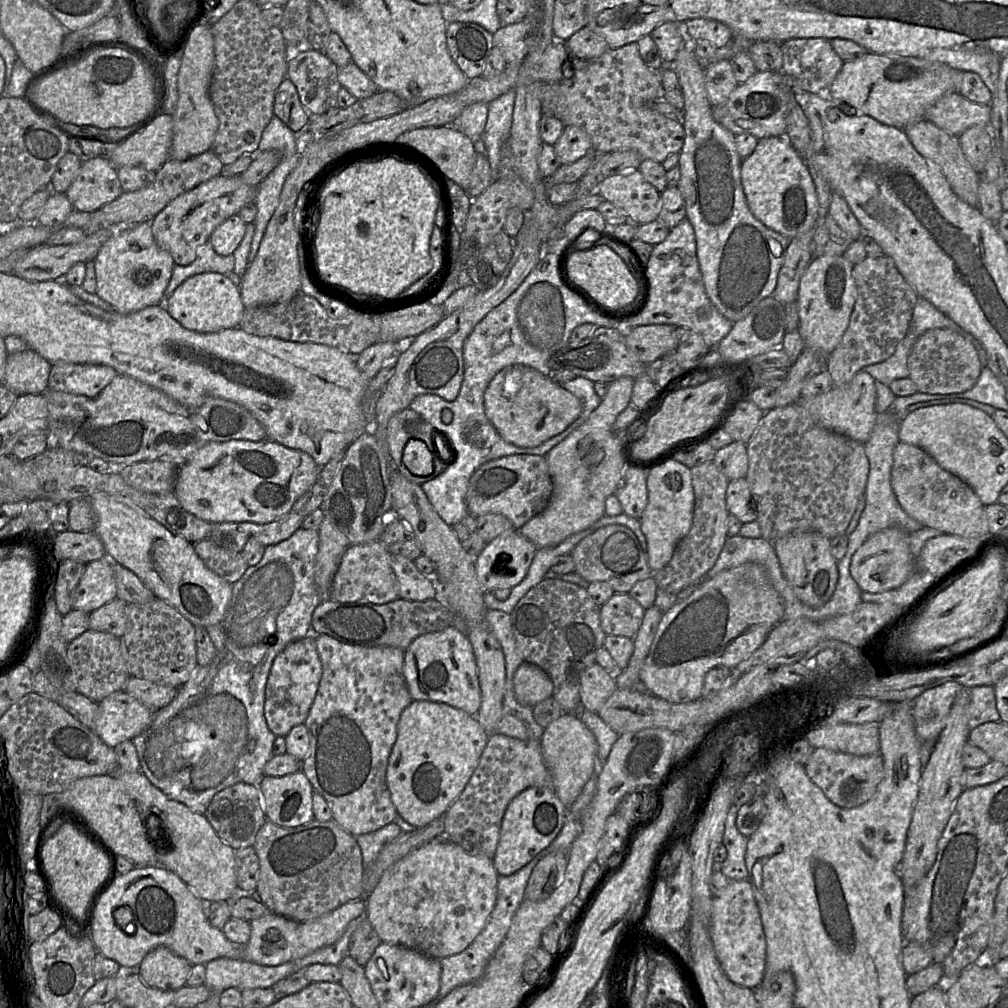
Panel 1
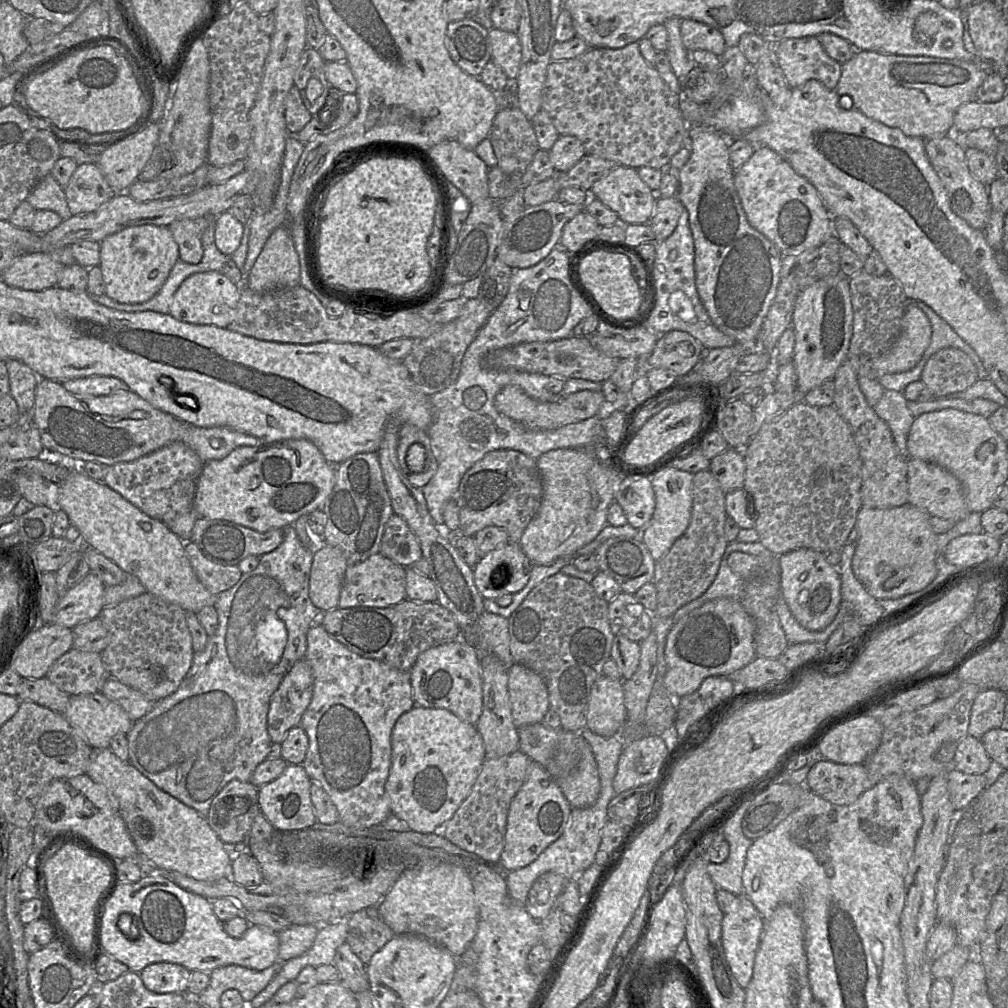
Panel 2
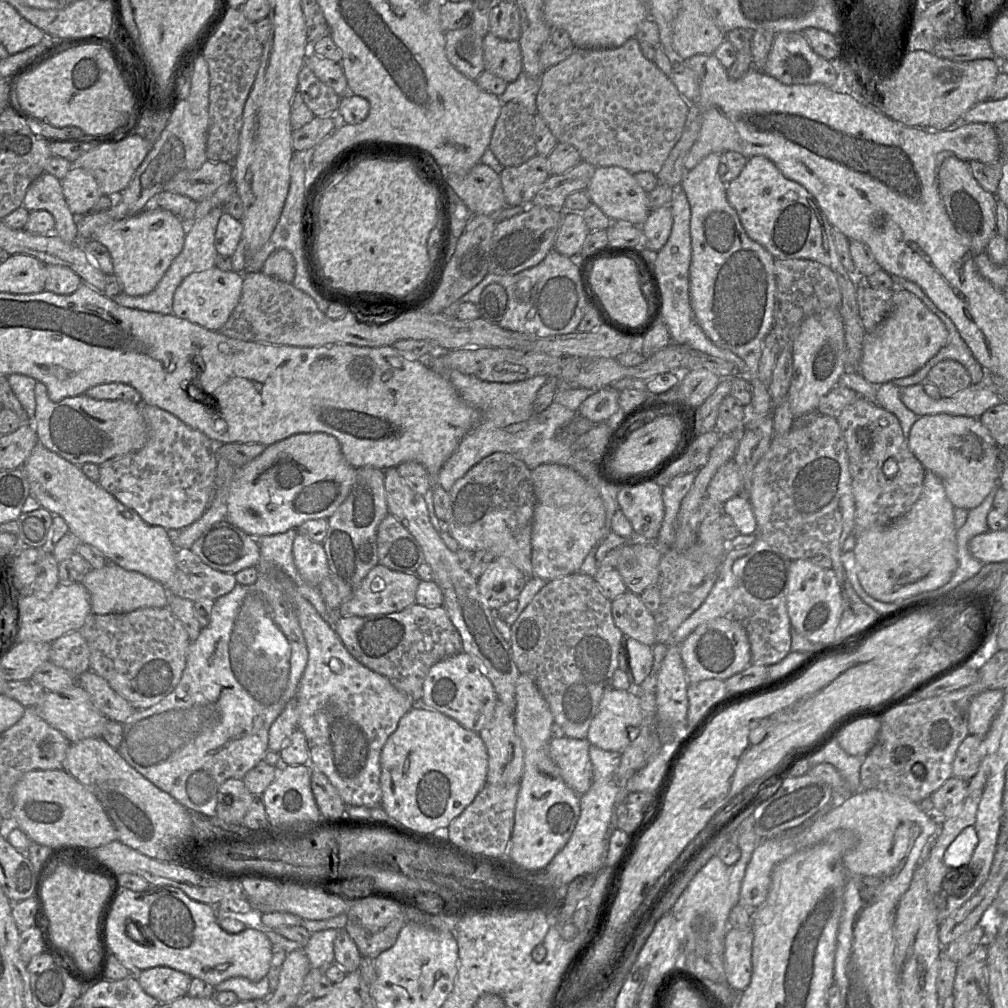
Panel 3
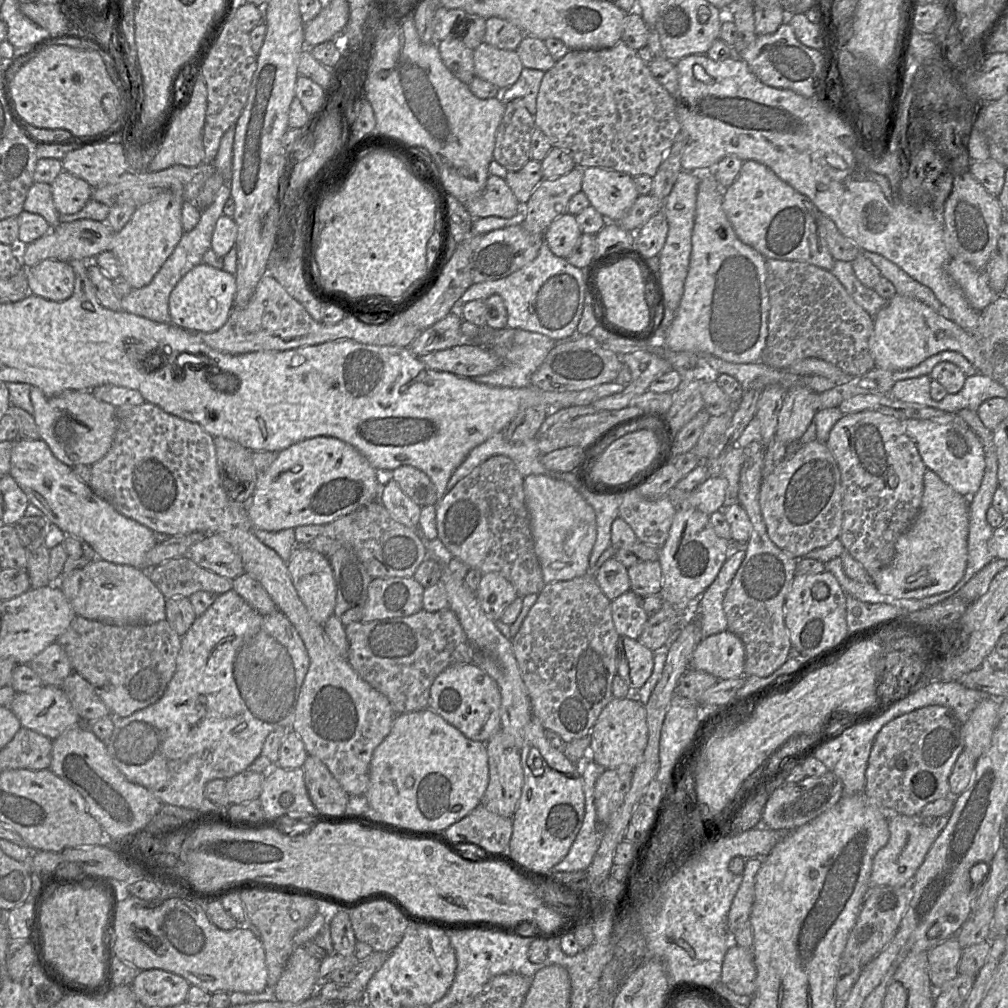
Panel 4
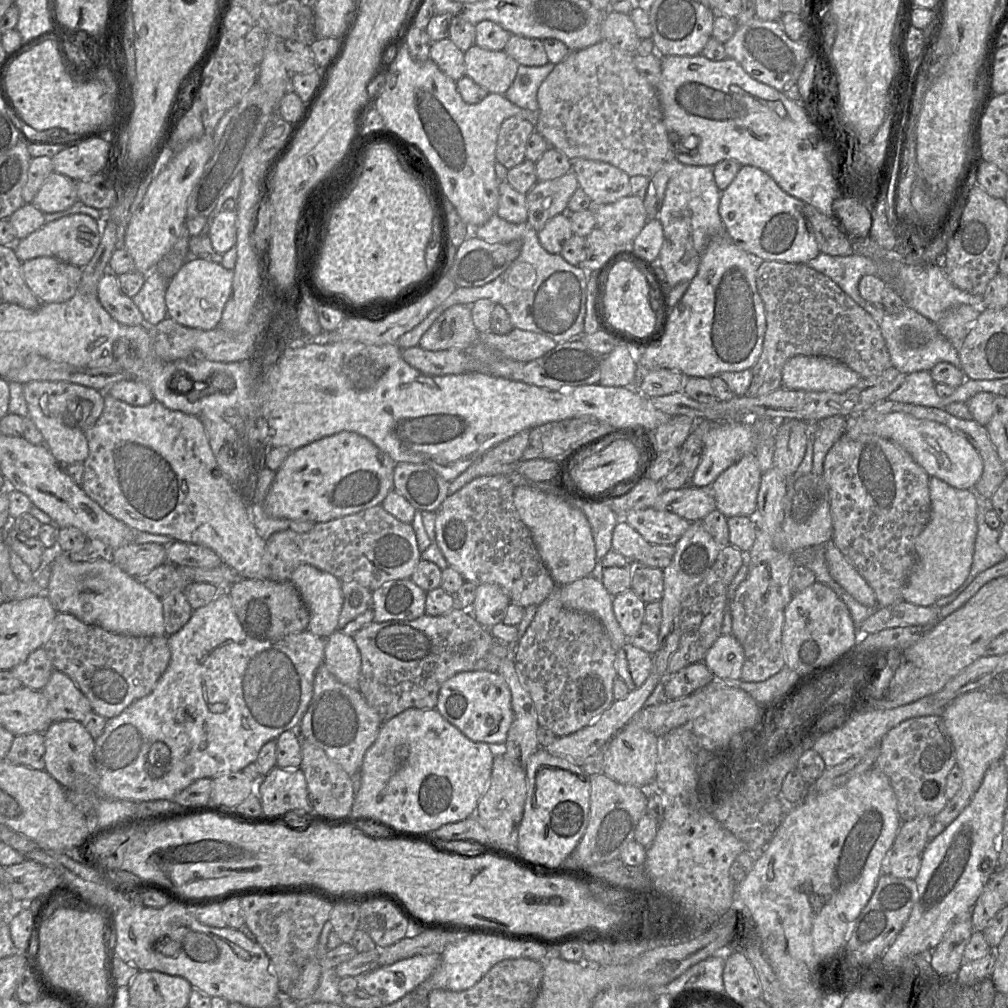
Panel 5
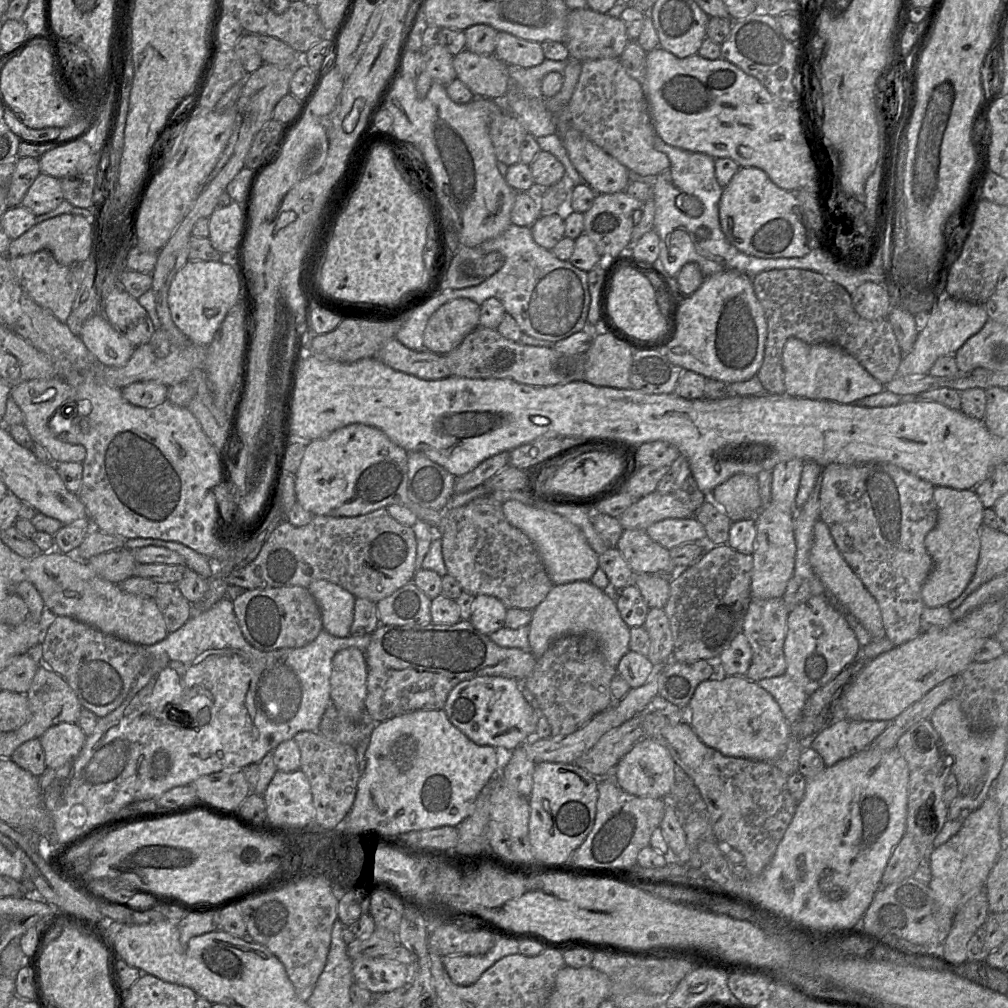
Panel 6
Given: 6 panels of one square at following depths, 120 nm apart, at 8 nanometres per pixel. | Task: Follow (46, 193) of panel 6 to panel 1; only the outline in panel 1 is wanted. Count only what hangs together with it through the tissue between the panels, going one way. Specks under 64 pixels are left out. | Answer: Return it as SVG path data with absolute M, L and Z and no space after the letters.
M94 158L83 162L65 195L74 211L94 212L122 194L117 168L110 160Z

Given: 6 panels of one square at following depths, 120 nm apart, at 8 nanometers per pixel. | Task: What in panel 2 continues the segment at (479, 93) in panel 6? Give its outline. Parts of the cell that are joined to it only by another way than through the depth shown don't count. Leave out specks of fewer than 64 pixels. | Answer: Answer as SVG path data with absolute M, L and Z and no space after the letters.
M497 28L488 30L491 44L491 60L499 66L510 81L518 75L522 49L518 35Z

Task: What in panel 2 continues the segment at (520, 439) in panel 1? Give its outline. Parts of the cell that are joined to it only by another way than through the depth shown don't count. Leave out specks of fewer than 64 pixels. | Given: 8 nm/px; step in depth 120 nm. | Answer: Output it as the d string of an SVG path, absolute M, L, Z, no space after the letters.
M507 386L500 390L495 396L495 407L503 415L509 417L515 422L523 425L524 427L531 430L554 430L563 427L568 424L578 423L597 415L605 405L605 397L601 392L594 392L588 390L582 390L569 395L558 394L559 398L554 402L539 402L529 397L520 387L518 386Z

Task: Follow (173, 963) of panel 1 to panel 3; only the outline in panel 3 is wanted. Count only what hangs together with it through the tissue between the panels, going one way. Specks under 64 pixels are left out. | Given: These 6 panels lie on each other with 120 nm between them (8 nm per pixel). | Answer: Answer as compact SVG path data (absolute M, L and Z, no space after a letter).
M157 966L142 970L138 982L148 995L159 1003L169 1003L187 995L191 979L184 972Z

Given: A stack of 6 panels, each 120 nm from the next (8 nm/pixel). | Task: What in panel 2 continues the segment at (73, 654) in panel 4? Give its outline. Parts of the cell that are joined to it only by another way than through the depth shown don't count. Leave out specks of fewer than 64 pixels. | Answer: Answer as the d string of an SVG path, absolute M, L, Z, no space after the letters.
M145 592L104 607L97 618L109 636L109 643L101 652L109 678L142 692L153 702L178 689L192 665L194 655L185 611L180 606Z

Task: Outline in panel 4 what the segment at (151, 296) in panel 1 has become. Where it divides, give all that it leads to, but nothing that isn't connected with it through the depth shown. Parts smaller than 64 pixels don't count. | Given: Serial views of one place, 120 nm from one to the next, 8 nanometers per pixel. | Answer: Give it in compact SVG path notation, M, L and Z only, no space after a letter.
M165 191L150 202L139 205L118 232L112 231L105 222L81 219L62 222L37 240L26 245L18 244L15 248L20 249L19 257L23 268L32 267L45 259L92 262L101 252L111 251L119 261L120 275L132 289L139 289L152 281L182 238L183 202L184 198L180 193Z

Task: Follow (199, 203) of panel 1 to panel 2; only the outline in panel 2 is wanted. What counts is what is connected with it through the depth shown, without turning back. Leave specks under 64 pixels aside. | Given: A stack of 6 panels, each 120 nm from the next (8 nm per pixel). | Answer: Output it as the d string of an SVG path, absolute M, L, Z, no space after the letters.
M203 216L182 219L168 226L178 245L180 260L189 264L201 262L203 257L202 235L213 224L215 218L214 216Z

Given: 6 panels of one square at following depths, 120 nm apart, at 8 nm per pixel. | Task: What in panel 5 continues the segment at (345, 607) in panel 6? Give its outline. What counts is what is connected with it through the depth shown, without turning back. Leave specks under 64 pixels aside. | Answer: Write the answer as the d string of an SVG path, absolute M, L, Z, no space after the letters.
M302 564L292 572L289 581L297 588L309 610L307 630L328 638L338 629L343 605L341 580L312 565Z

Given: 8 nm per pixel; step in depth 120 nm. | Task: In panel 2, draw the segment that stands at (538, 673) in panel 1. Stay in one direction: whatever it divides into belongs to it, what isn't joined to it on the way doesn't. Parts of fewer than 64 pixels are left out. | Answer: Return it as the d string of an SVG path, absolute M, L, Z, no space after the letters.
M514 664L508 671L508 691L516 727L541 723L550 709L544 679L533 670Z

